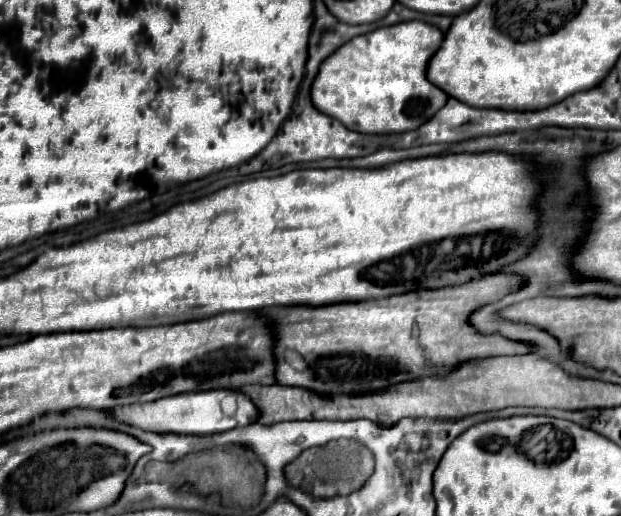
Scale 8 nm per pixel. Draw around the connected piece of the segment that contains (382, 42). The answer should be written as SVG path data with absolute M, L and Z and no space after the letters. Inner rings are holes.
M421 20L399 22L357 36L323 60L311 86L311 102L319 112L335 116L355 132L389 134L415 130L447 102L447 94L425 78L427 62L441 42L443 32Z

